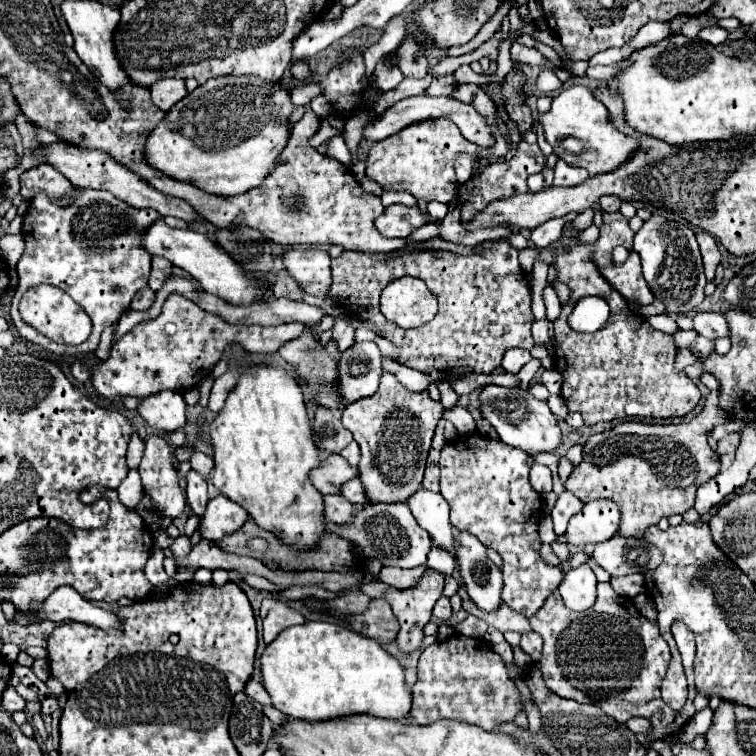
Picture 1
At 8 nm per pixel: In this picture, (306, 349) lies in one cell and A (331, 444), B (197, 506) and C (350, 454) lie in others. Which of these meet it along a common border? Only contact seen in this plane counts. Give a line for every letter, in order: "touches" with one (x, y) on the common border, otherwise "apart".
A: touches (330, 407)
B: apart
C: apart

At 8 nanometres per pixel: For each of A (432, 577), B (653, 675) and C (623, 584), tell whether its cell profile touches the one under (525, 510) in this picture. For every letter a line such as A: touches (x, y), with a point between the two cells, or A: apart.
A: apart
B: touches (541, 606)
C: apart

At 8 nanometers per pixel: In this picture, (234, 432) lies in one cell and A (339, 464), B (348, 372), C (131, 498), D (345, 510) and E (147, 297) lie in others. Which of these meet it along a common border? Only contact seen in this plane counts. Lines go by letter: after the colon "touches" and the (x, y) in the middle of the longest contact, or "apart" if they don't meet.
A: touches (310, 479)
B: apart
C: apart
D: touches (323, 508)
E: apart

